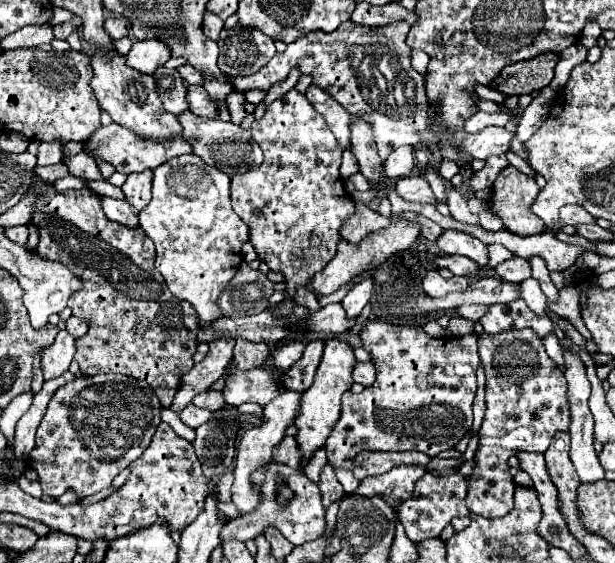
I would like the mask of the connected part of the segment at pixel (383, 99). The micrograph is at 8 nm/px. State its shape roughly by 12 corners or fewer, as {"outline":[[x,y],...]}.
{"outline":[[347,20],[275,54],[239,92],[291,68],[371,124],[379,156],[439,141],[409,24]]}

